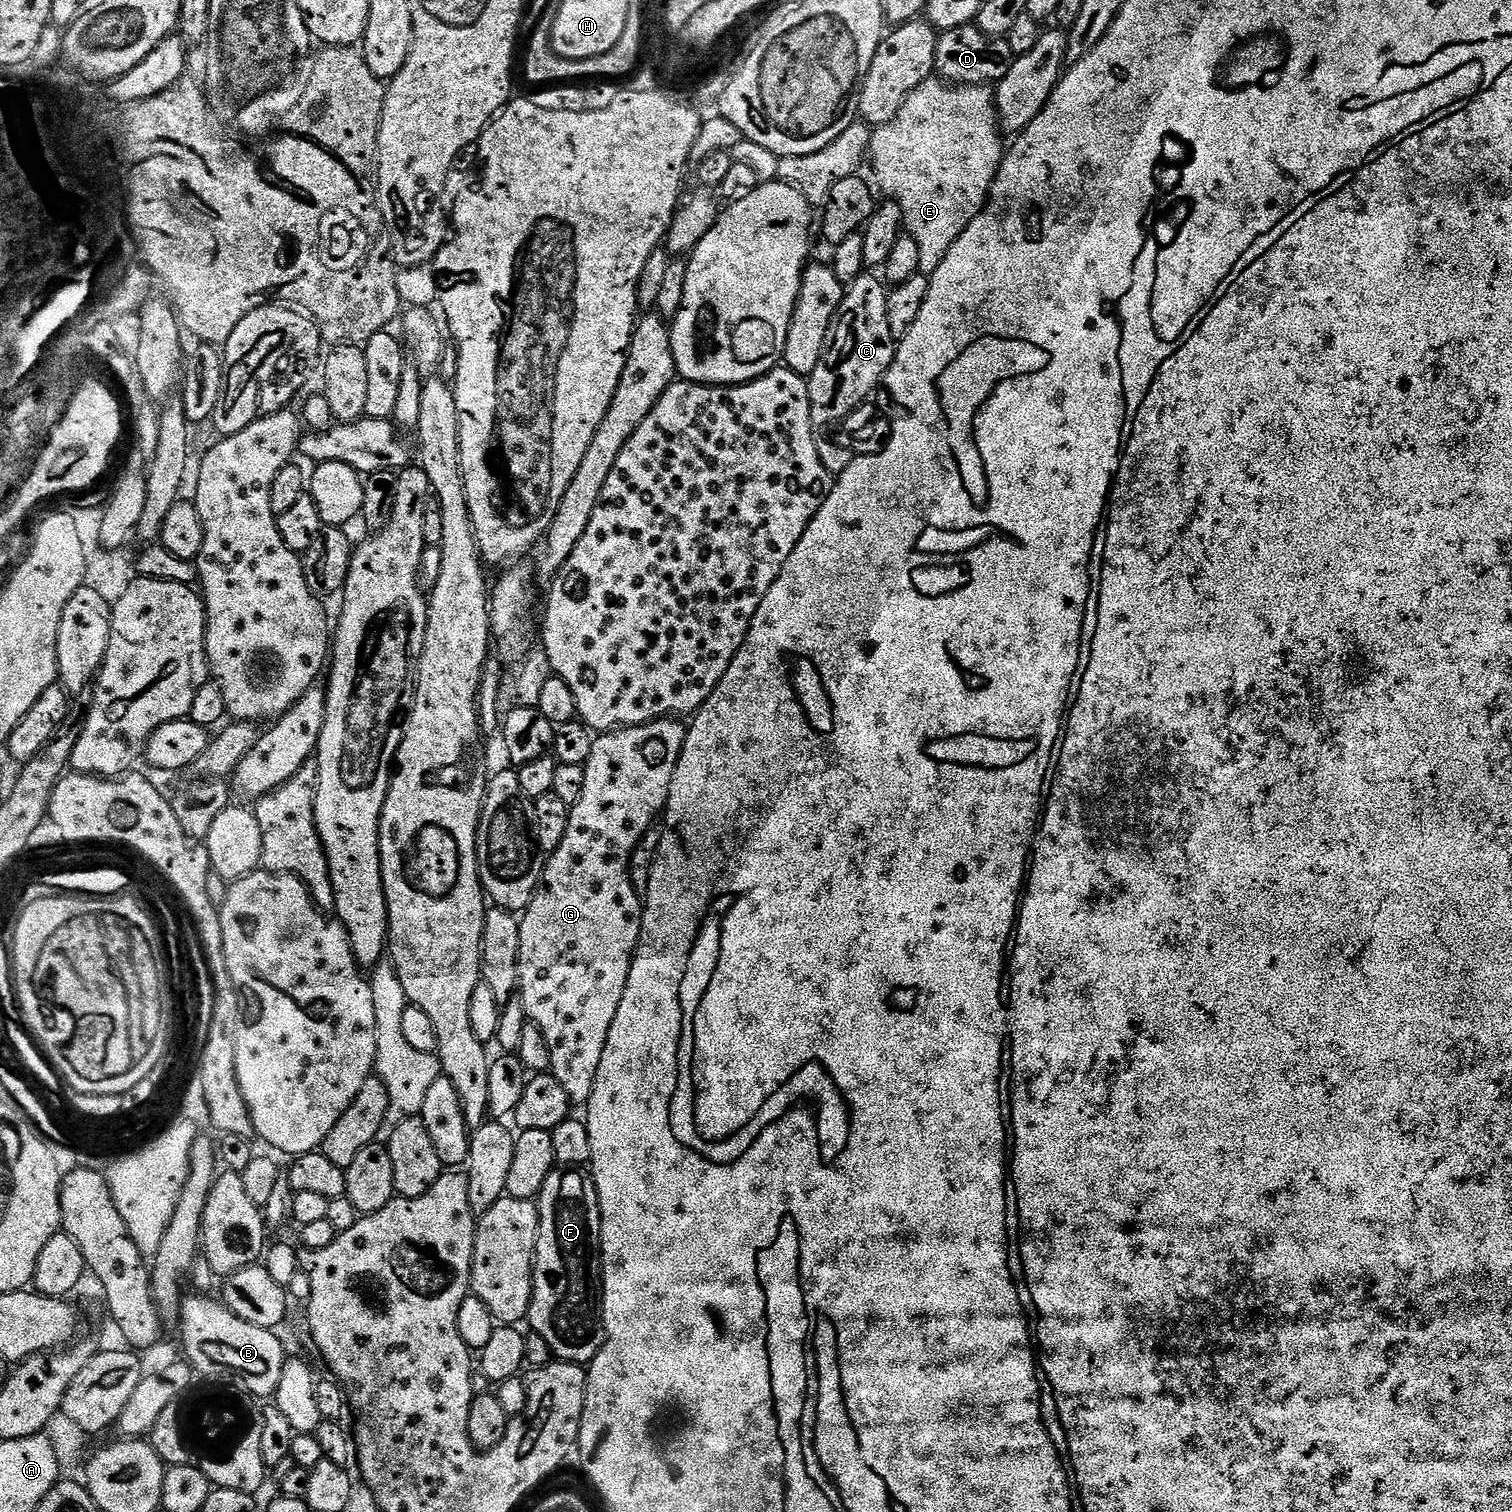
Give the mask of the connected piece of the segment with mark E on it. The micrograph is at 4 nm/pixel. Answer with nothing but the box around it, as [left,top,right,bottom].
[870,78,1005,274]

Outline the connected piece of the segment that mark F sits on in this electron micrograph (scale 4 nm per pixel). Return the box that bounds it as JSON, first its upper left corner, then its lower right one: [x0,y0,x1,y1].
[527,1167,604,1366]

